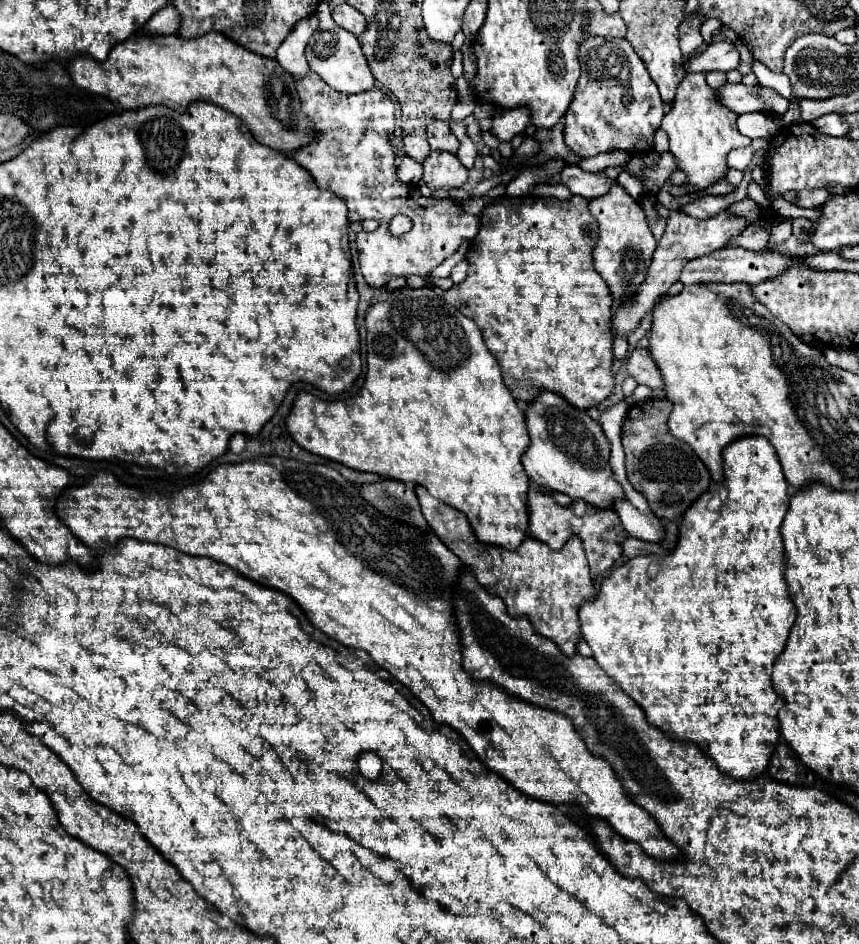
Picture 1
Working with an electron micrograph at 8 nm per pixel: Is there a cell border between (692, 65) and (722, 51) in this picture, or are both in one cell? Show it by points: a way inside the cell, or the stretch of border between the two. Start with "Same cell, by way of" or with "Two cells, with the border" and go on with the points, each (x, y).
Same cell, by way of (707, 58)

